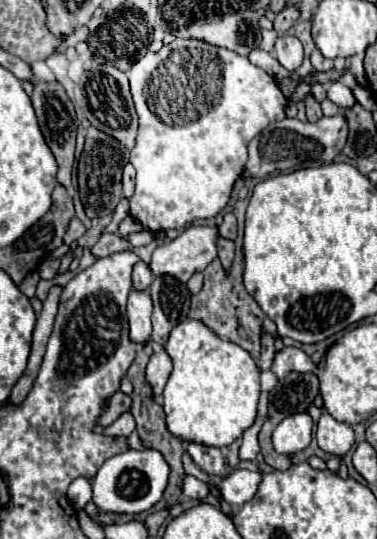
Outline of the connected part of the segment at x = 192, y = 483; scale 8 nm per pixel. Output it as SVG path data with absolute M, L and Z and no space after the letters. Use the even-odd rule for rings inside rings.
M186 475L184 483L182 483L182 493L192 499L204 499L208 495L208 485L192 475Z

